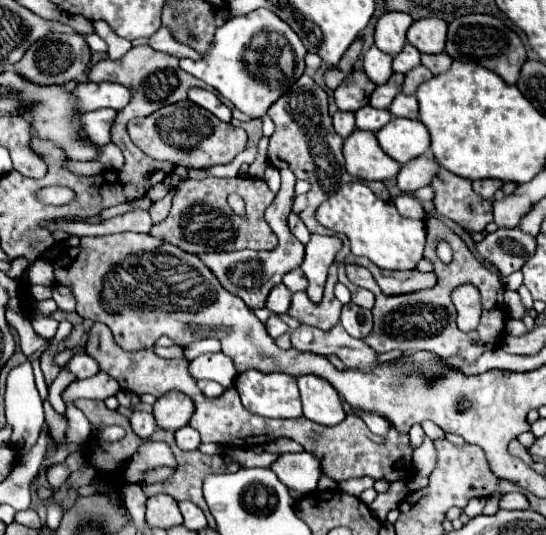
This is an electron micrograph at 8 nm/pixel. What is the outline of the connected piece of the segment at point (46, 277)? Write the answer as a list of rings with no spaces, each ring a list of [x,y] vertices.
[[[38,258],[37,262],[33,262],[33,266],[29,266],[25,270],[25,274],[29,274],[29,282],[33,284],[43,284],[43,286],[51,286],[55,282],[55,274],[53,274],[53,264],[45,258]]]

